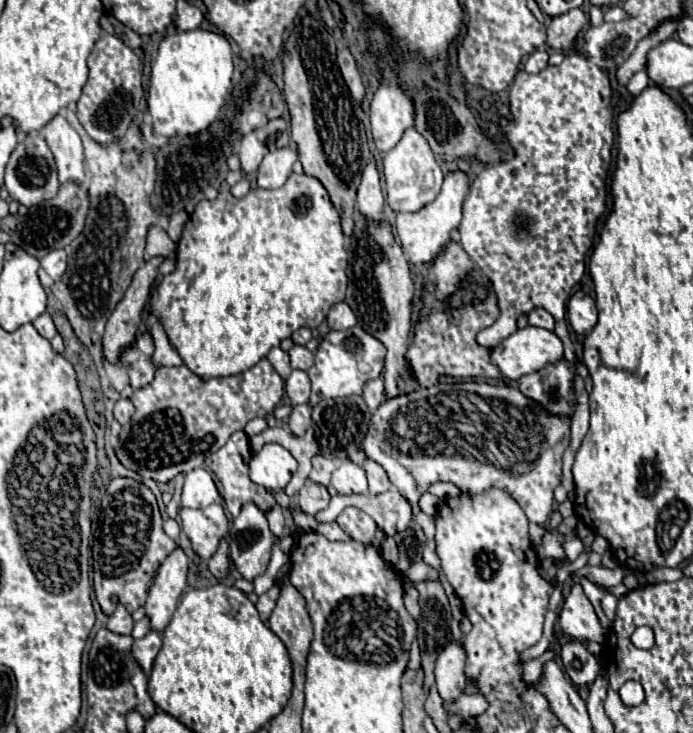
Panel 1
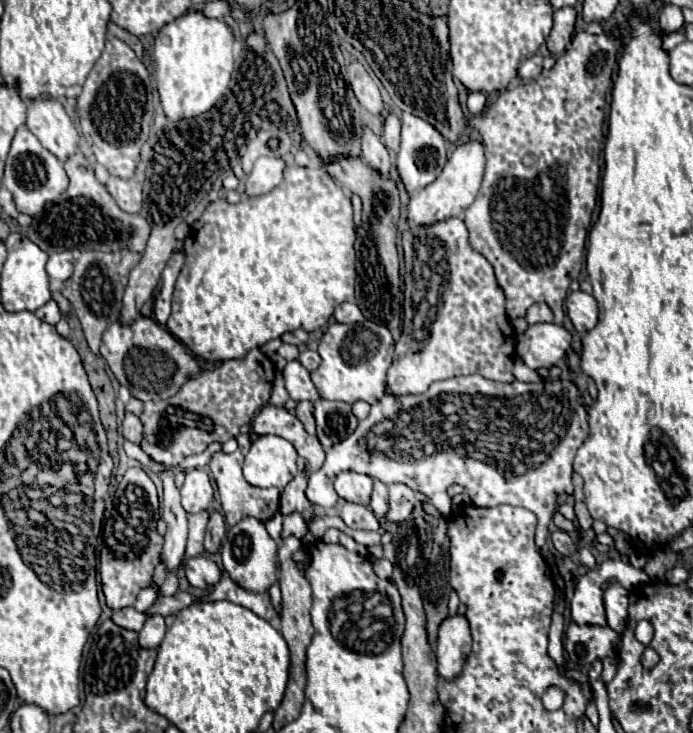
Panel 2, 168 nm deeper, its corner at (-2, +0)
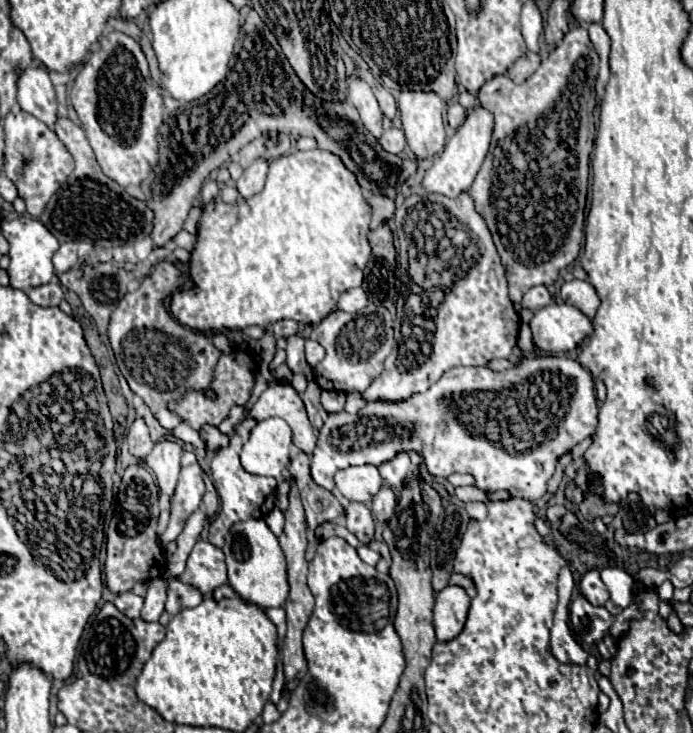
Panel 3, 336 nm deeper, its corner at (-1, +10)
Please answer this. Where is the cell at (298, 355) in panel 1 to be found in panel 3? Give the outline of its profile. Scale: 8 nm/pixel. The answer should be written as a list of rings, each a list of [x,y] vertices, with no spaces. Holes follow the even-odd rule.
[[[311,339],[305,341],[305,353],[307,353],[307,363],[311,367],[315,367],[325,357],[325,349],[317,341],[311,341]]]

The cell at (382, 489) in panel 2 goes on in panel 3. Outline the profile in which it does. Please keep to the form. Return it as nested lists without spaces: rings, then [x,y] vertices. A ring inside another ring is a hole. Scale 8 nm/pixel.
[[[381,485],[379,493],[373,497],[371,501],[371,511],[373,515],[379,519],[379,521],[389,521],[393,511],[395,511],[395,505],[397,505],[397,499],[395,499],[395,493],[389,485]]]

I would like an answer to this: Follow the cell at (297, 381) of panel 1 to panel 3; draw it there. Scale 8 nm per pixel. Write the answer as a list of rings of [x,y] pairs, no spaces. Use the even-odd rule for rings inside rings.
[[[293,335],[287,339],[287,367],[299,375],[305,375],[305,367],[307,367],[303,343],[305,341],[299,335]]]

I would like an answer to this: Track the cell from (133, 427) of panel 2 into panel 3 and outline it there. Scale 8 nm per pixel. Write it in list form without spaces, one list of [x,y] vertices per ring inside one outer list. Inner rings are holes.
[[[137,417],[129,431],[127,431],[127,443],[129,443],[129,451],[137,457],[137,459],[145,459],[145,455],[153,449],[153,441],[149,437],[149,427],[145,425],[143,417]]]

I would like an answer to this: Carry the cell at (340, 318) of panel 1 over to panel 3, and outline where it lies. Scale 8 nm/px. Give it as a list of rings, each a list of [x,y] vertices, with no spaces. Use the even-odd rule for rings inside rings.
[[[359,287],[359,289],[349,289],[345,291],[341,297],[339,297],[339,309],[341,311],[347,311],[347,313],[357,313],[361,311],[363,307],[367,305],[367,295],[365,291]]]

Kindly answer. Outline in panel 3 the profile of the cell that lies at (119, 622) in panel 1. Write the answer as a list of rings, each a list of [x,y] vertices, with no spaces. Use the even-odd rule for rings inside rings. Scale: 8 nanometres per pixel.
[[[121,593],[121,595],[115,597],[113,603],[129,619],[137,619],[139,613],[141,613],[141,609],[143,609],[143,597],[139,597],[135,593]]]

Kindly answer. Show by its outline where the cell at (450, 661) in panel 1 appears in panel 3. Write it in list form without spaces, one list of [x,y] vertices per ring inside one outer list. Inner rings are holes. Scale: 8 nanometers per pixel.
[[[447,585],[441,593],[435,597],[433,607],[433,625],[437,641],[451,641],[461,633],[467,621],[471,599],[461,587]]]

